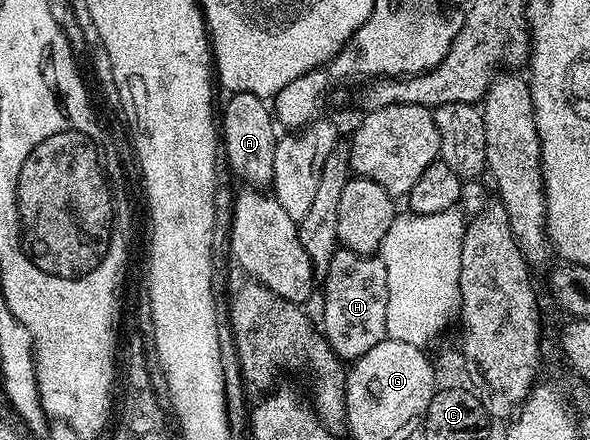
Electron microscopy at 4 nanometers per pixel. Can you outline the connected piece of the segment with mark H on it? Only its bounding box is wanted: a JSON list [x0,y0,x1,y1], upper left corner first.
[320,247,387,362]

